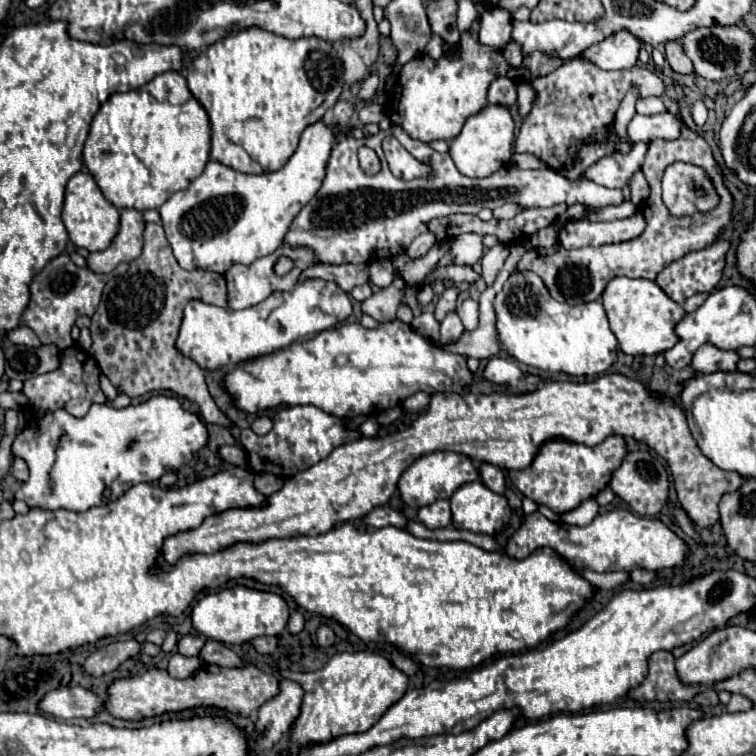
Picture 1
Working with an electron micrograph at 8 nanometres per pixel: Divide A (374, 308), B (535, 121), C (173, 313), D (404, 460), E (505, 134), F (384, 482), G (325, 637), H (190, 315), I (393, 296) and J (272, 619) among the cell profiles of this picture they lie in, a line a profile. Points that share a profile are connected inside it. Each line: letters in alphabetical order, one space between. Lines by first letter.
A I
B
C
D F
E
G
H
J

